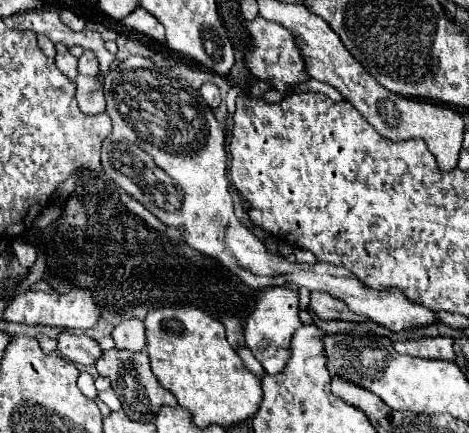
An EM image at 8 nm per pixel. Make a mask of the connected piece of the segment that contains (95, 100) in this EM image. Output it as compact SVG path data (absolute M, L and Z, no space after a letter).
M77 76L77 104L81 112L85 114L103 114L105 112L105 98L101 94L101 82L99 78L89 78L89 76Z

